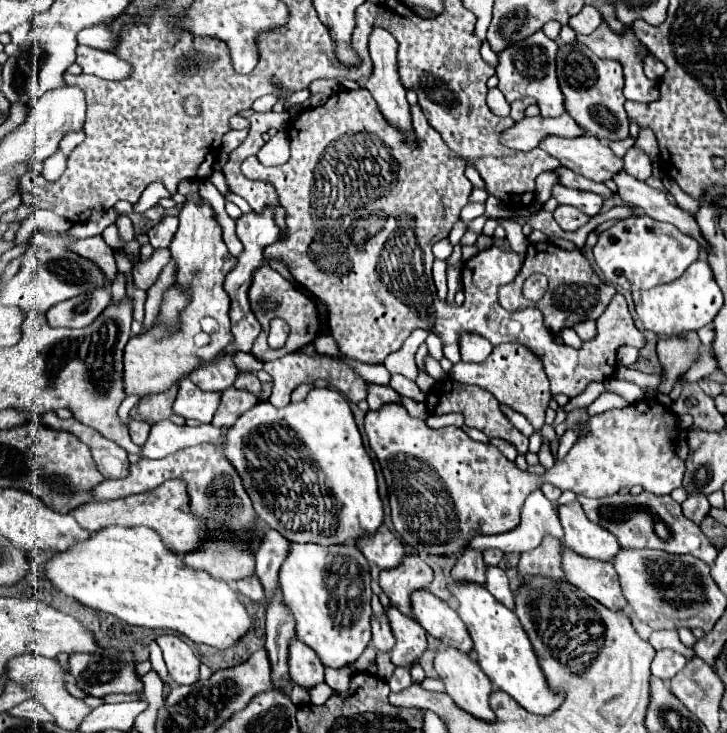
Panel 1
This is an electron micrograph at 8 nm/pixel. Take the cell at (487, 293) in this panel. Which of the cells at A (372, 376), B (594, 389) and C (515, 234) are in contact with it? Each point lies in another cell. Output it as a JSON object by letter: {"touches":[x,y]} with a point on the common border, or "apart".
{"A":{"touches":[363,362]},"B":{"touches":[586,386]},"C":{"touches":[516,252]}}

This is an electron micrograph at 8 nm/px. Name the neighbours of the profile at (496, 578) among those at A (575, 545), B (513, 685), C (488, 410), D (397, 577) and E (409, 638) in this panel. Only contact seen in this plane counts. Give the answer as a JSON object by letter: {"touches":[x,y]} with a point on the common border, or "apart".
{"A":"apart","B":{"touches":[497,599]},"C":"apart","D":"apart","E":"apart"}

